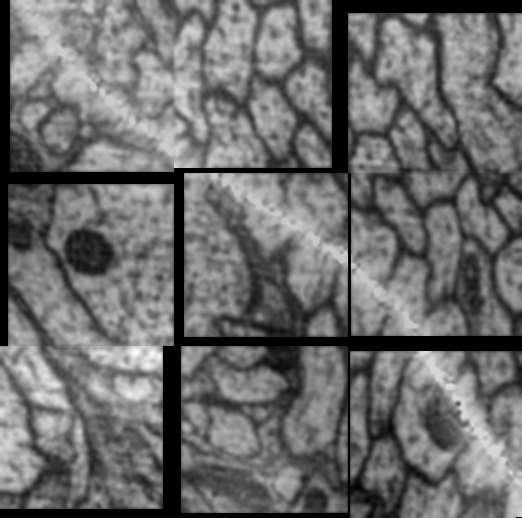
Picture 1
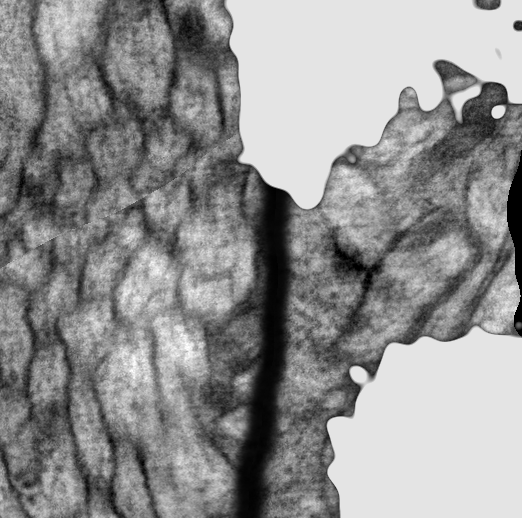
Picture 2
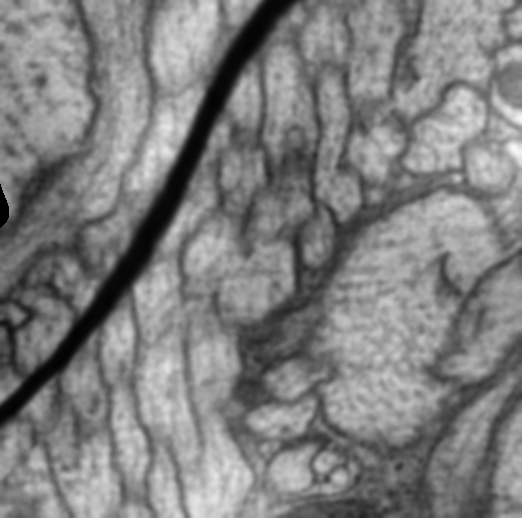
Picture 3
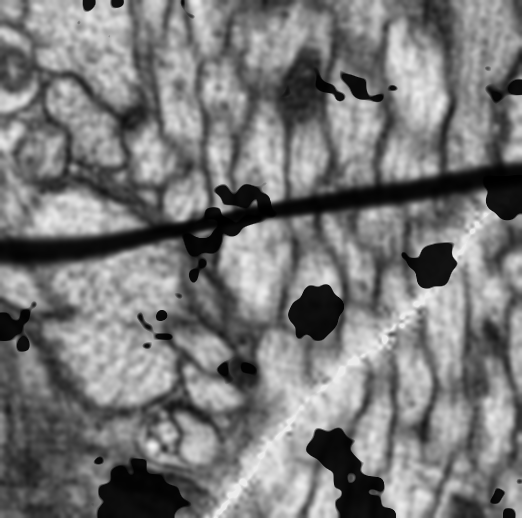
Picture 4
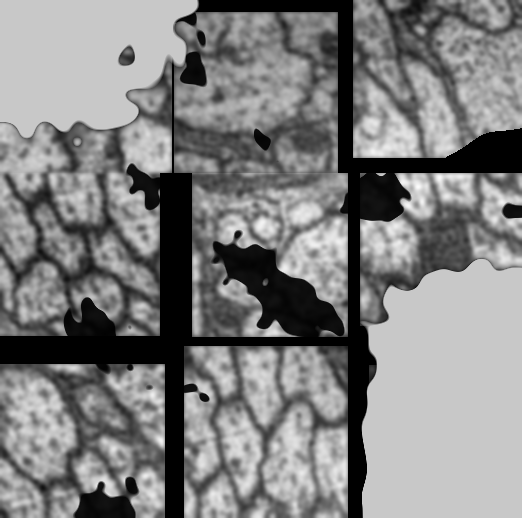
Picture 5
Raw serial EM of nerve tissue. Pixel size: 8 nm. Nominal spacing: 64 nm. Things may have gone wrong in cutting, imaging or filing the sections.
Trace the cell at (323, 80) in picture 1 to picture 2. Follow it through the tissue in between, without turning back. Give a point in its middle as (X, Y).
(166, 144)

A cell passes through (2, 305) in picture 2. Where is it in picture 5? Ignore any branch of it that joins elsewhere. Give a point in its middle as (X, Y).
(7, 216)

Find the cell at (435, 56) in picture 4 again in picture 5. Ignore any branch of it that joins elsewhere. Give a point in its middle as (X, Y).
(157, 160)

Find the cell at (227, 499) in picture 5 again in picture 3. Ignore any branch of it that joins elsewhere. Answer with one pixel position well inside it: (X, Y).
(116, 347)

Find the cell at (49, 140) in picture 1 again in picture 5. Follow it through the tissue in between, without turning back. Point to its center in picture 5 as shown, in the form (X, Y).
(302, 153)

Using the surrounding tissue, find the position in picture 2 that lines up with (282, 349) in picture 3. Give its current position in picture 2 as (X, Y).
(249, 347)

